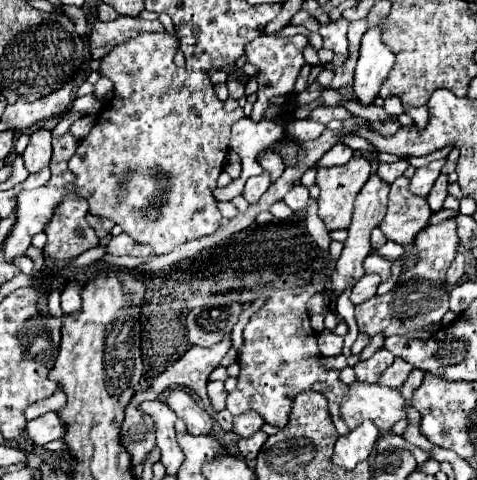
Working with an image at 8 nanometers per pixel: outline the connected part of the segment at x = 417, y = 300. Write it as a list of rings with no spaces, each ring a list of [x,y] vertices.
[[[447,218],[439,224],[431,224],[423,228],[415,244],[419,250],[419,264],[415,264],[415,268],[405,270],[391,292],[383,296],[373,296],[371,300],[355,306],[355,320],[359,332],[365,332],[369,336],[383,332],[385,336],[399,334],[411,338],[411,336],[419,336],[421,328],[429,328],[431,324],[437,324],[443,318],[443,314],[449,310],[449,288],[445,284],[445,270],[451,266],[459,248],[455,220]]]

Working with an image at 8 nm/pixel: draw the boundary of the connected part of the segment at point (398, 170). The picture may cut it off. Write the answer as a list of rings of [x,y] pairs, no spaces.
[[[397,160],[397,162],[393,162],[393,164],[381,164],[379,166],[379,170],[377,170],[377,174],[385,180],[385,182],[393,182],[395,178],[399,178],[405,170],[409,168],[409,162],[407,160]]]

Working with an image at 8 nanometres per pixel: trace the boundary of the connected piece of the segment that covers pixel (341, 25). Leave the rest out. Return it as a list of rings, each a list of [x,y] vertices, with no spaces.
[[[337,20],[329,26],[321,28],[321,36],[325,40],[325,48],[331,48],[337,56],[347,56],[347,22]]]

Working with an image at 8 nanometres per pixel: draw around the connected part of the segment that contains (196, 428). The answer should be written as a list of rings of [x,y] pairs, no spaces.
[[[181,388],[167,390],[165,404],[185,422],[185,426],[191,434],[211,434],[213,432],[213,418],[185,390],[181,390]]]

